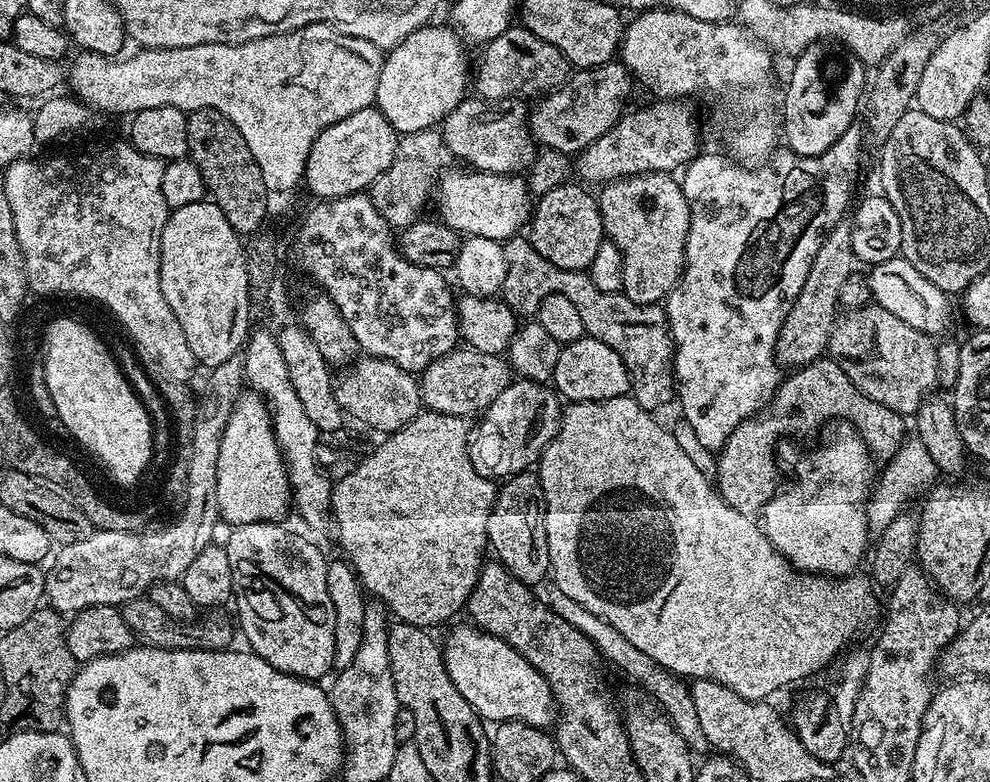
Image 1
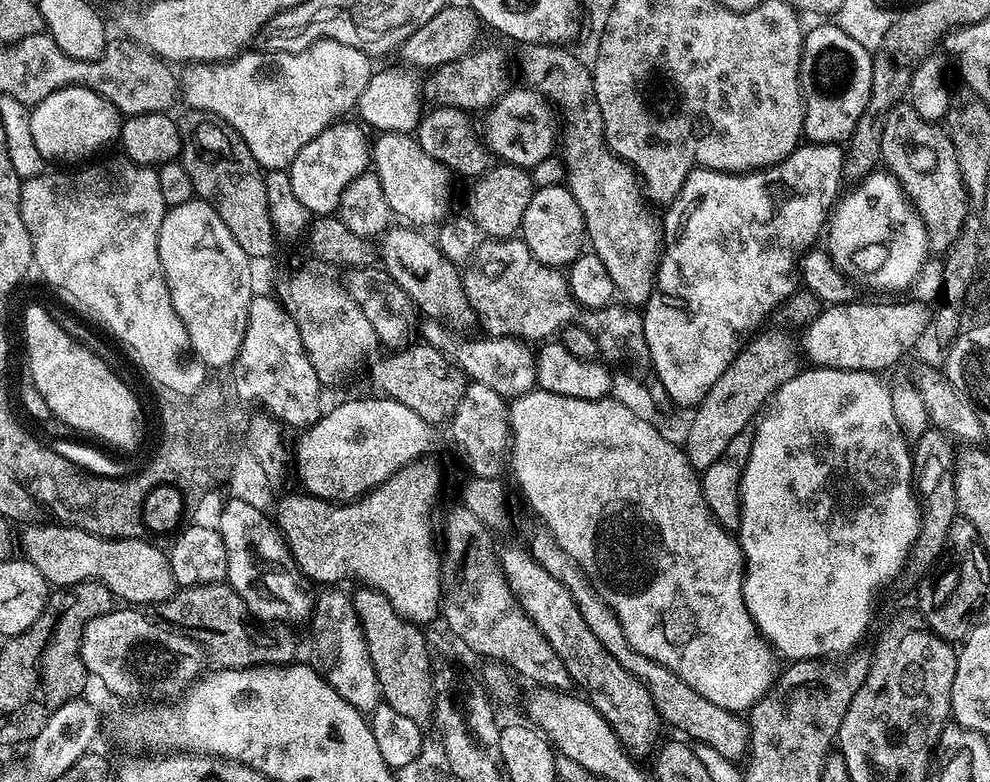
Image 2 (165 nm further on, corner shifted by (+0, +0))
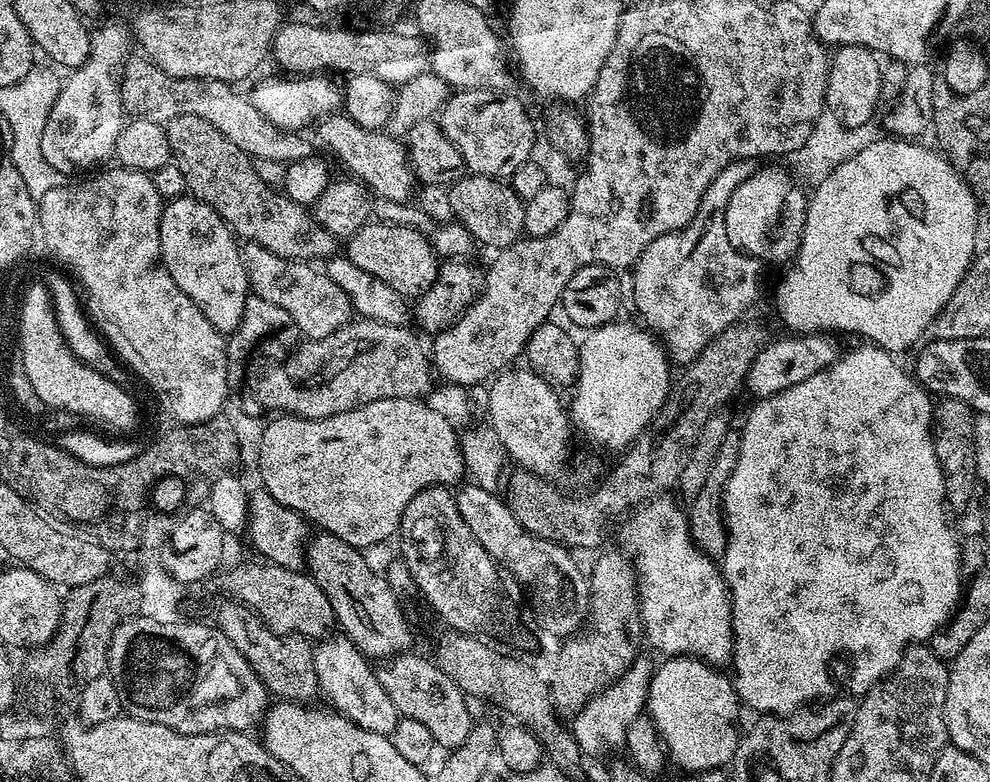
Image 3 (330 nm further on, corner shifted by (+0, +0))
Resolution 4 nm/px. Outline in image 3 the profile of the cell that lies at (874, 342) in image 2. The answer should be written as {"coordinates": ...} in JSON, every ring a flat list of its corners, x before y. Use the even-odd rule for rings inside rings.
{"coordinates":[[806,332,803,334,784,334,781,340,771,339,754,358,746,381,746,392,757,401,770,398,782,390,790,390,790,386,798,386,798,382,806,382,806,378,814,378,822,370,826,370,842,355,842,347,835,335,826,332]]}

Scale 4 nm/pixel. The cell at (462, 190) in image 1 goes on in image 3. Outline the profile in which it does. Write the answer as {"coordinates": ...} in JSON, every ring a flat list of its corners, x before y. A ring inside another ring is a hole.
{"coordinates":[[333,114,324,117,315,125,315,132,317,136,315,139,317,141,320,139,352,171,349,173,376,196,399,204,413,199,412,163,408,160,407,147,397,137,389,136,384,130,378,132,366,130,358,126,358,122,354,122,347,114]]}

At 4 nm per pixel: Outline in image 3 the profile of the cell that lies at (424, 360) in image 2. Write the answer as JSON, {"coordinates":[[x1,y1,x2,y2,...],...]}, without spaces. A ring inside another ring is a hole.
{"coordinates":[[353,319,326,338,304,342,281,368,265,378,260,400,286,416,321,420,386,398,427,397,434,369,425,345,423,348,415,335,408,326,399,328,377,320]]}

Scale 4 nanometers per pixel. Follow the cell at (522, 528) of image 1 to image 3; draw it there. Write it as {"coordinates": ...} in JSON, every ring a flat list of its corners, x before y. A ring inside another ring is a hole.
{"coordinates":[[386,398,378,402,363,404,354,410,346,410,342,414,334,414,330,418,322,418,321,420,304,420,300,416,277,415,275,417,277,420,270,421,260,436,260,480,264,483,261,484,263,491,271,494,278,502,282,502,282,506,286,506,304,517,309,525,316,527,317,524,320,527,317,529,323,530,327,535,342,538,342,542,346,542,355,548,369,550,368,548,382,543,383,540,390,539,391,536,393,539,400,530,400,515,406,510,406,506,410,502,410,498,414,498,414,494,418,494,427,488,459,485,466,476,458,428,455,428,438,409,431,408,430,405,424,403,428,402,423,399]]}

